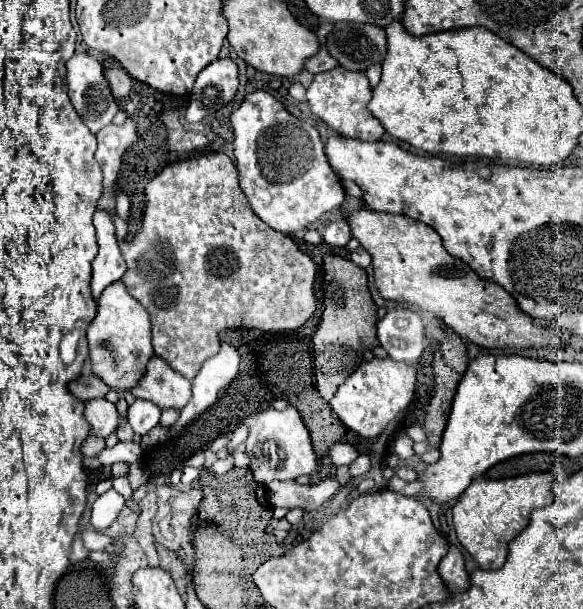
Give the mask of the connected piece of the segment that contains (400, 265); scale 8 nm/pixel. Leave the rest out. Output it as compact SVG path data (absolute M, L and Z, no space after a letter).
M369 208L355 210L345 220L351 228L351 238L371 254L375 284L385 300L415 304L419 310L441 318L459 336L485 348L561 346L565 342L567 336L561 330L549 332L535 326L503 288L481 280L469 266L455 260L443 248L439 234L423 222Z

